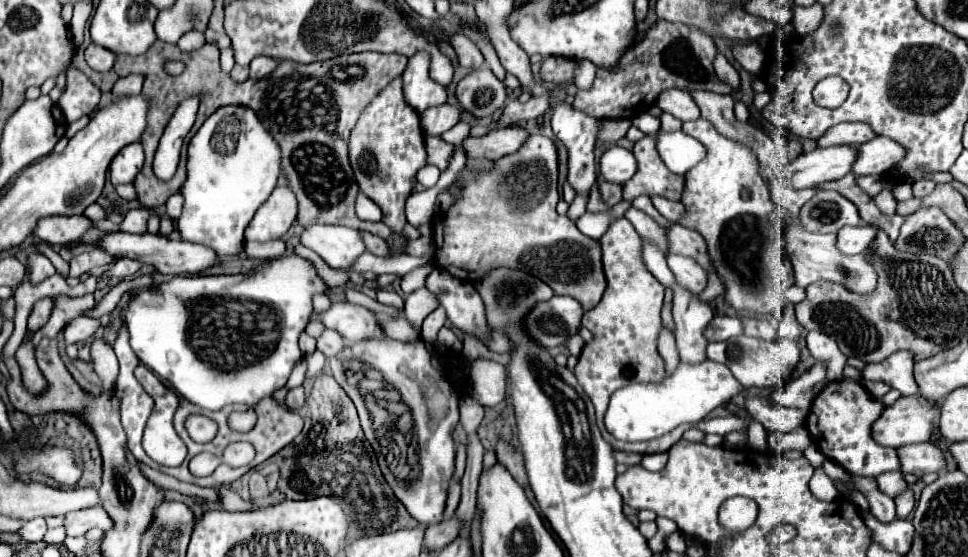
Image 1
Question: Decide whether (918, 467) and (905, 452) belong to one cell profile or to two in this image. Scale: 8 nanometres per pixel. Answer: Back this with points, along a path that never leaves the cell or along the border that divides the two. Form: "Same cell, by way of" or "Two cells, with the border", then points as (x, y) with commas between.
Same cell, by way of (917, 456)

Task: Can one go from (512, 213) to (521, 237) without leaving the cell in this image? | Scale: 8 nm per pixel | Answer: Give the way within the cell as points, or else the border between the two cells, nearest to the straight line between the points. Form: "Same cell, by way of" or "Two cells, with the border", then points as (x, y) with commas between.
Same cell, by way of (512, 227)

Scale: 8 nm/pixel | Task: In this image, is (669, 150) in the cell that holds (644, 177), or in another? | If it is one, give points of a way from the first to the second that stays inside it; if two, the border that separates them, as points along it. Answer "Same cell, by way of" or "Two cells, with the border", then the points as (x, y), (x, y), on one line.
Two cells, with the border (657, 134), (657, 152), (660, 154), (662, 161), (664, 161), (666, 167), (668, 167), (670, 171), (673, 171), (678, 175), (684, 176)

